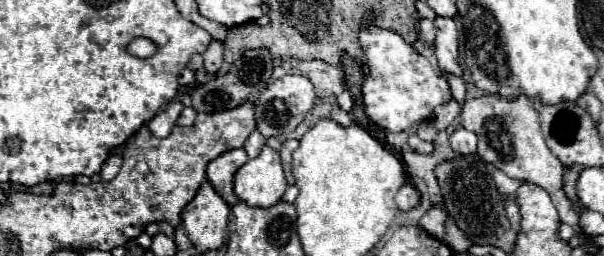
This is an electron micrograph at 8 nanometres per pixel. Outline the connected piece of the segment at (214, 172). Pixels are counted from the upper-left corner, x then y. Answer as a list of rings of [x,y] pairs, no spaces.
[[[237,148],[237,150],[229,150],[229,152],[217,156],[207,166],[207,178],[209,178],[211,186],[229,206],[233,206],[239,200],[239,198],[235,198],[235,192],[233,192],[235,170],[239,170],[247,160],[249,160],[247,152],[243,148]]]

